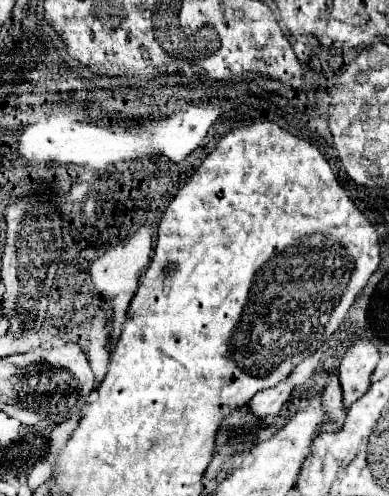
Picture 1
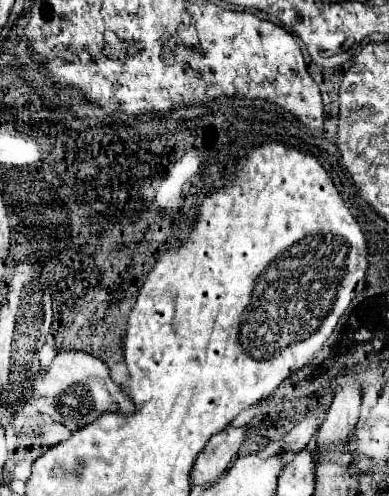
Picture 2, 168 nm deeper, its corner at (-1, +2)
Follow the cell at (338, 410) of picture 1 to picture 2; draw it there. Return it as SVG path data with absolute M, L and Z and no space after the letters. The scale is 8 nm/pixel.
M307 416L307 420L299 422L281 442L279 442L279 448L277 452L301 452L307 442L315 436L317 432L317 424L319 424L319 416Z

